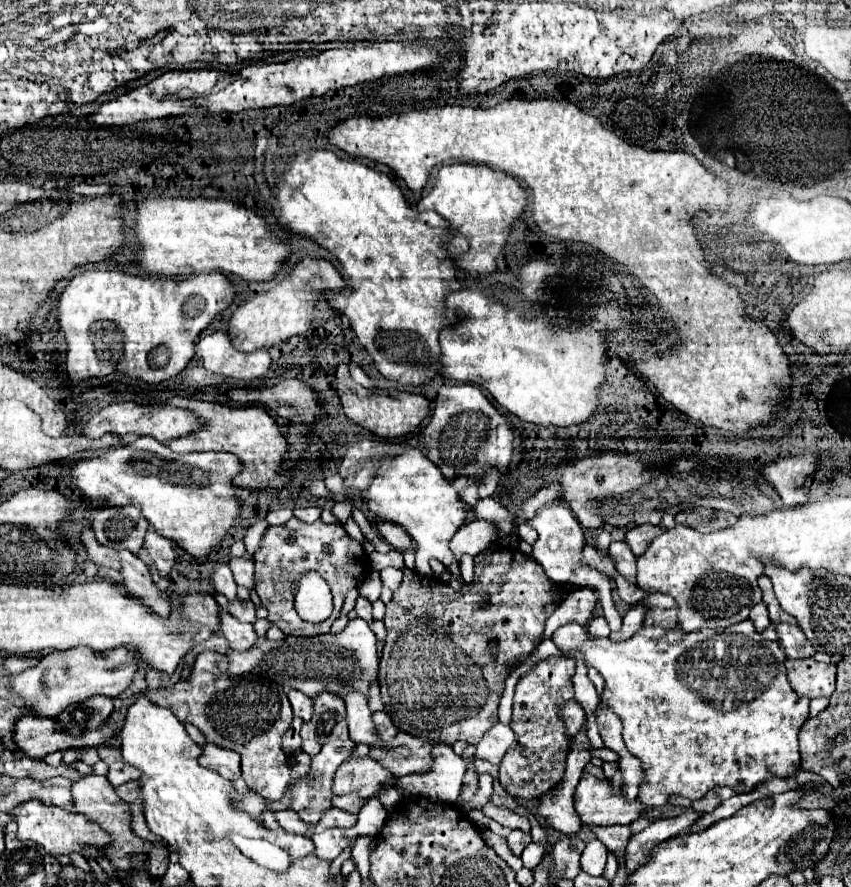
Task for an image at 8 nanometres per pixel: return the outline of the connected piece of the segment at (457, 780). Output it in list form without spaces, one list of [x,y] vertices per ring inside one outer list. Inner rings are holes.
[[[448,745],[434,747],[434,765],[430,771],[412,773],[396,777],[394,783],[386,787],[402,787],[410,795],[422,795],[428,799],[440,799],[444,803],[454,803],[460,795],[462,779],[468,769],[468,761],[452,751]]]

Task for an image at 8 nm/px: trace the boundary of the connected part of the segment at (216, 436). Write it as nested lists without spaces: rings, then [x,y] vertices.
[[[172,397],[168,399],[168,405],[188,409],[202,421],[202,427],[198,431],[188,433],[186,437],[168,441],[168,445],[176,453],[210,451],[210,449],[228,451],[242,461],[242,473],[238,473],[233,480],[235,486],[278,489],[282,485],[288,485],[288,477],[280,469],[280,463],[286,457],[288,445],[276,421],[262,407],[226,407],[218,403],[204,403],[196,399],[184,399],[184,397]]]

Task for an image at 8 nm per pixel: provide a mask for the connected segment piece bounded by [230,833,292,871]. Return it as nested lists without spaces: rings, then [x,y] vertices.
[[[238,833],[230,835],[230,841],[252,861],[256,861],[262,867],[268,867],[272,871],[286,871],[292,865],[290,853],[280,849],[274,843],[268,843],[266,839],[246,839]]]

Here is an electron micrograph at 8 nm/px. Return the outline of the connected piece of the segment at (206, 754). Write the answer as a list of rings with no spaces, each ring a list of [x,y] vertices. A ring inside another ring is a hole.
[[[206,743],[200,749],[202,749],[202,755],[200,755],[202,767],[218,771],[226,779],[240,777],[240,755],[238,753],[222,749],[214,743]]]

